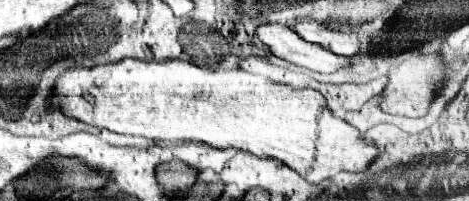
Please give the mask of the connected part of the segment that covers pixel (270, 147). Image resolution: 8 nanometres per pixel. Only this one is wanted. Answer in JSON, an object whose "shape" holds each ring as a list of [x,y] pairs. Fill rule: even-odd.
{"shape":[[[124,58],[116,64],[68,70],[56,82],[54,104],[80,122],[116,134],[192,140],[278,158],[312,184],[342,170],[362,172],[378,152],[354,126],[336,118],[316,90],[292,90],[244,70],[208,70],[182,60],[146,64]]]}

